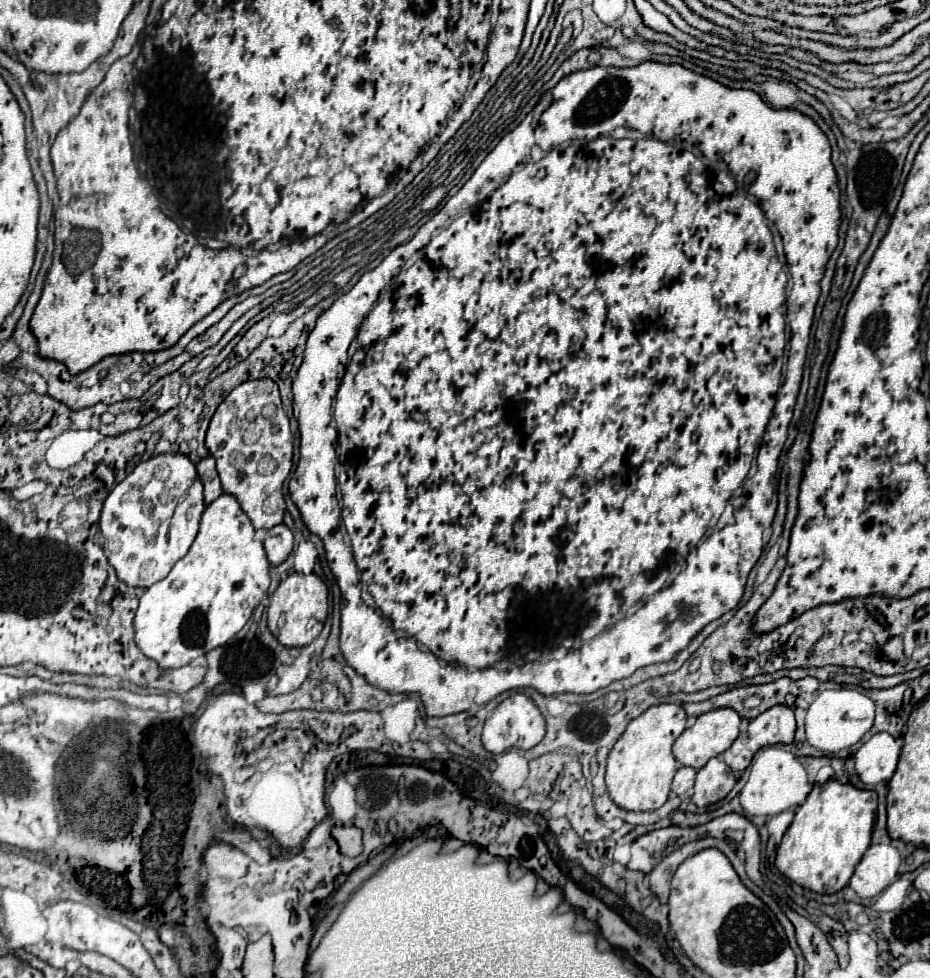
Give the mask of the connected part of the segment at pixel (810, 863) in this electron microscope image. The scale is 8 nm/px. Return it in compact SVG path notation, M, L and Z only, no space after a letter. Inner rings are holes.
M833 778L827 780L823 786L813 786L811 794L797 808L795 820L791 822L789 830L783 836L783 842L777 850L775 866L789 880L793 880L795 884L799 884L803 888L809 888L817 894L835 894L835 892L839 892L843 886L847 886L849 878L853 876L853 870L855 870L857 862L861 862L865 850L871 844L871 830L873 830L873 822L876 821L877 805L877 792L857 790L851 784L833 782Z

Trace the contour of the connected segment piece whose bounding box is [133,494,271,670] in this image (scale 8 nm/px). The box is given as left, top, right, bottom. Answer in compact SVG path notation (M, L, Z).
M221 494L221 498L205 508L199 534L191 544L187 556L173 566L167 578L147 588L139 598L139 608L133 620L135 644L163 670L187 666L197 656L203 656L209 650L227 644L247 624L261 598L267 594L269 580L269 562L263 544L255 540L255 530L247 514L231 494Z

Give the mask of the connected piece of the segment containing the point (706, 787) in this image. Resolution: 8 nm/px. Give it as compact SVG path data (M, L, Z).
M721 756L711 758L699 772L695 780L695 788L691 794L693 804L699 810L705 810L717 802L721 802L739 780L739 774L733 772Z

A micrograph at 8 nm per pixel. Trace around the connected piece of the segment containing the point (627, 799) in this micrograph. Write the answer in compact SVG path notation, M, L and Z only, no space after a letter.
M679 704L651 706L647 712L629 722L623 736L617 740L607 760L607 788L611 800L629 812L649 812L665 804L671 780L679 770L677 760L671 754L673 742L683 734L687 714Z

